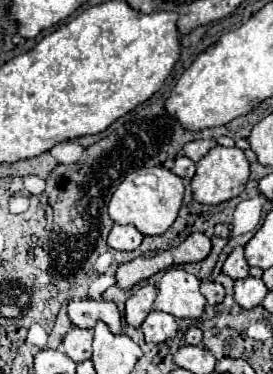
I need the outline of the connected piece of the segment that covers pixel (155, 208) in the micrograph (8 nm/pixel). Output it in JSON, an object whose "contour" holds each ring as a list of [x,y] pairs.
{"contour":[[[164,166],[140,168],[128,174],[116,188],[108,204],[108,214],[116,224],[132,224],[146,236],[158,236],[164,234],[174,224],[178,210],[182,206],[182,196],[184,196],[182,178],[172,174],[168,168]]]}

